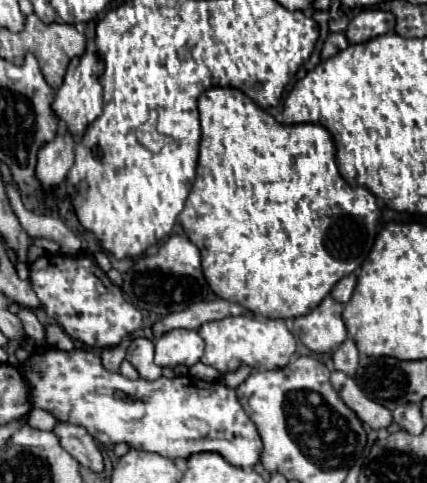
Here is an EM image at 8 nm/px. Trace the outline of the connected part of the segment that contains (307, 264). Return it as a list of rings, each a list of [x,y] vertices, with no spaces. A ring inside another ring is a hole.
[[[209,88],[199,96],[199,118],[201,118],[201,148],[199,148],[199,164],[197,164],[197,178],[193,188],[187,196],[185,208],[179,214],[183,230],[187,238],[199,248],[203,274],[211,286],[211,290],[223,298],[245,306],[247,310],[263,316],[263,318],[297,318],[315,310],[321,300],[333,290],[333,286],[353,270],[357,270],[363,260],[367,258],[379,224],[379,206],[377,198],[367,188],[353,188],[349,186],[343,176],[339,174],[337,166],[337,150],[333,146],[333,136],[329,130],[317,124],[297,124],[287,126],[279,124],[271,114],[261,110],[251,98],[247,98],[237,88]]]

